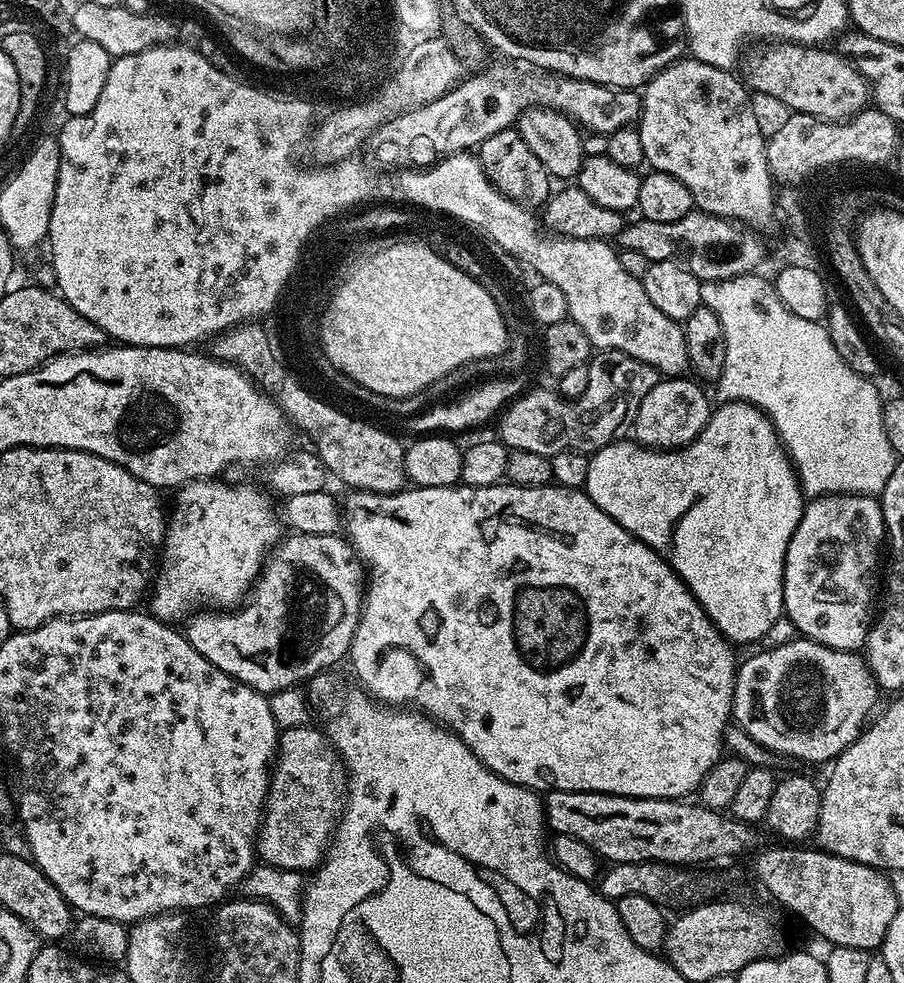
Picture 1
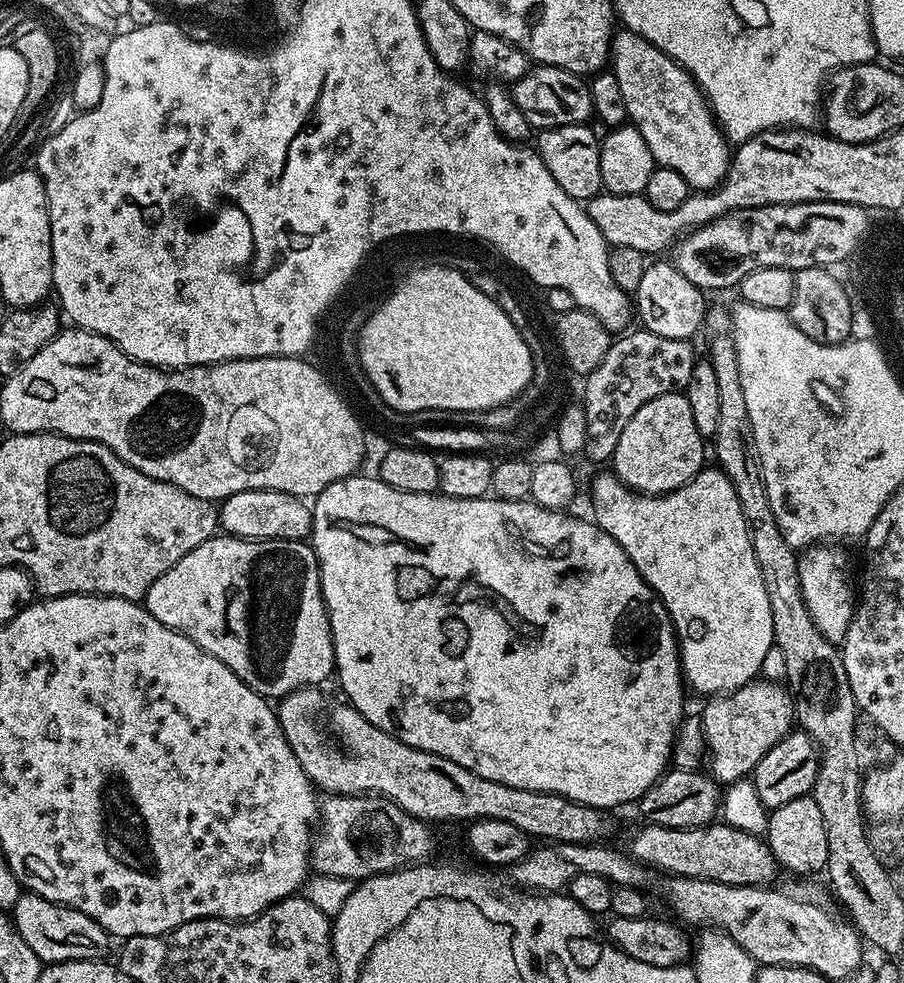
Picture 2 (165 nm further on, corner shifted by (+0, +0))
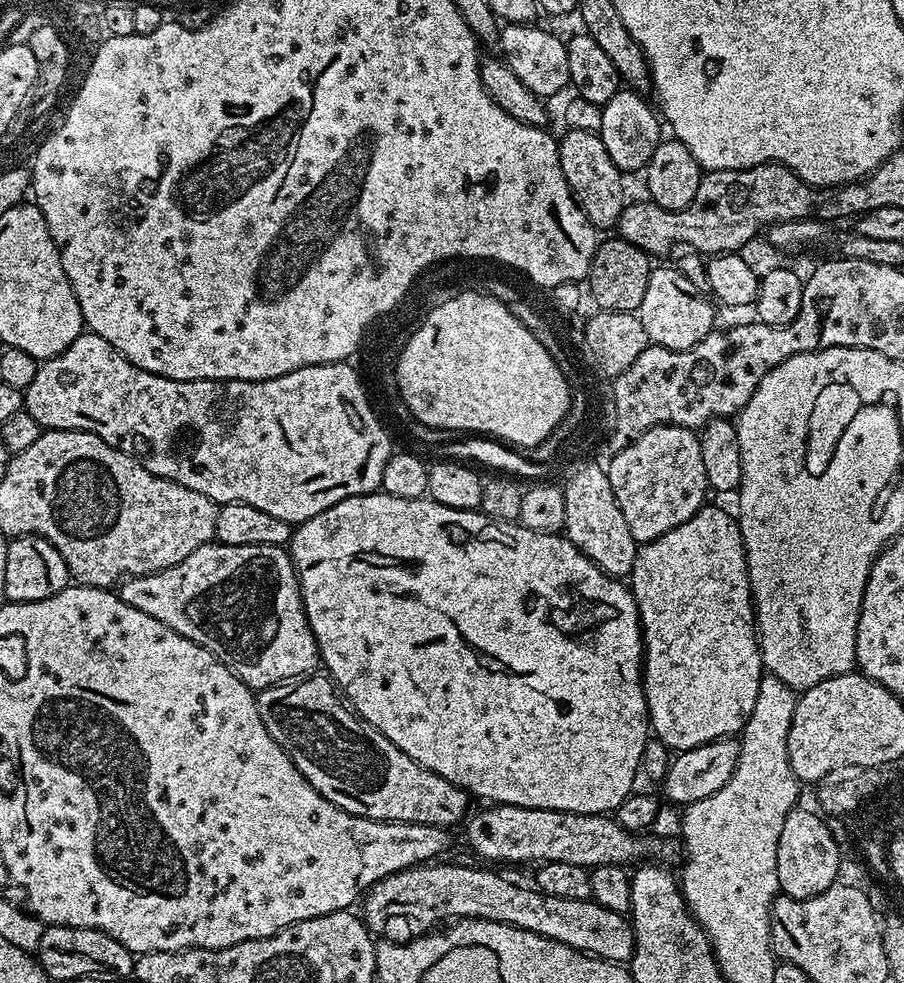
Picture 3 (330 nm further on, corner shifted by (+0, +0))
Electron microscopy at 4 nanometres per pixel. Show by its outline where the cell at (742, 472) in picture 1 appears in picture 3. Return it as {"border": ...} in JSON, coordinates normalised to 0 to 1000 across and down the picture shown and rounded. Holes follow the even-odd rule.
{"border":[[[780,515],[773,517],[759,531],[754,531],[754,535],[746,535],[746,539],[732,543],[719,553],[707,554],[699,577],[697,597],[708,622],[708,640],[712,643],[710,683],[720,748],[730,752],[740,763],[747,763],[749,766],[784,757],[791,753],[813,750],[822,742],[823,737],[827,733],[827,728],[834,722],[834,714],[838,711],[838,698],[843,687],[841,655],[836,651],[836,625],[833,620],[830,588],[827,587],[827,570],[823,567],[823,548],[819,545],[815,526],[811,522],[809,525],[808,522],[800,521],[796,517]]]}

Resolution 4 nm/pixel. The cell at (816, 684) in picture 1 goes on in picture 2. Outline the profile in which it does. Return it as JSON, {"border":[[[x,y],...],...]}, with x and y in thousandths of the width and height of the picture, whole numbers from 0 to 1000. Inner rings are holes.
{"border":[[[837,690],[831,692],[825,698],[821,698],[811,704],[802,704],[795,708],[789,708],[777,723],[779,753],[782,757],[781,781],[789,793],[798,800],[814,797],[824,792],[843,775],[843,767],[852,763],[865,751],[877,744],[878,741],[878,709],[866,695],[856,692]]]}

